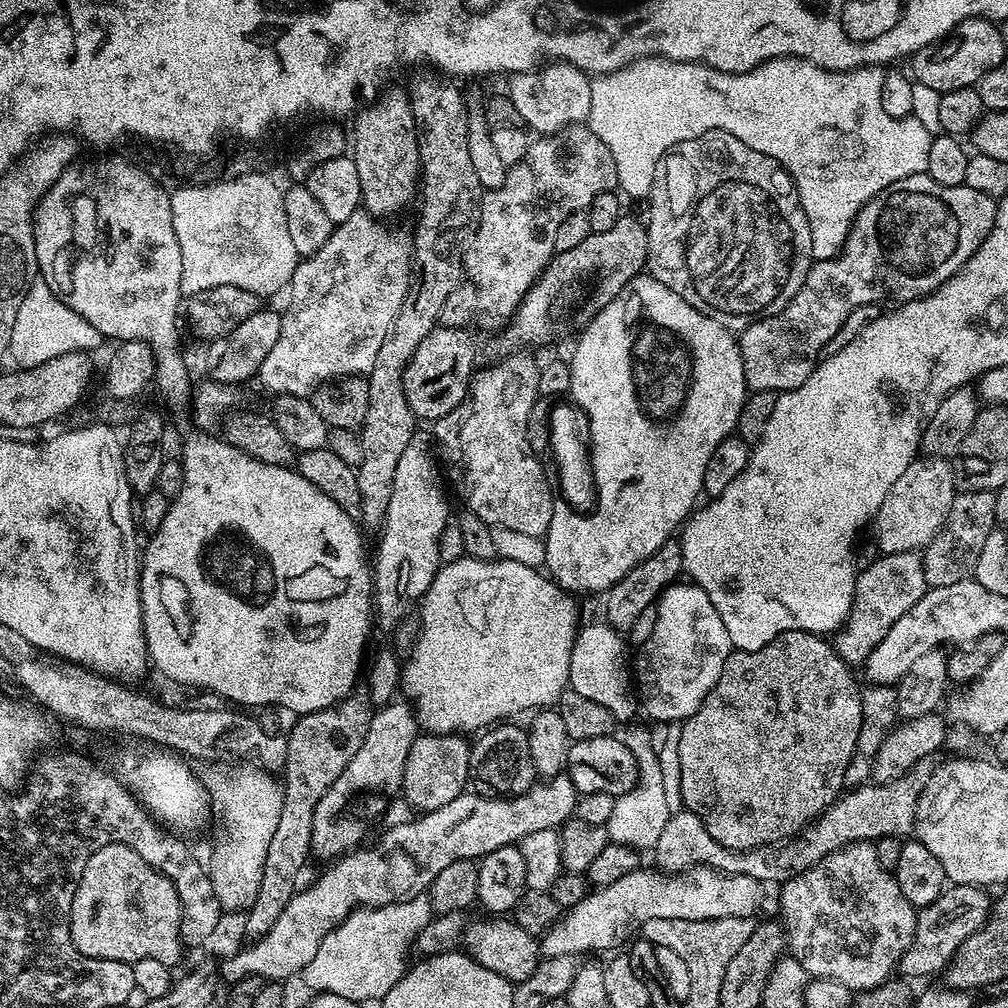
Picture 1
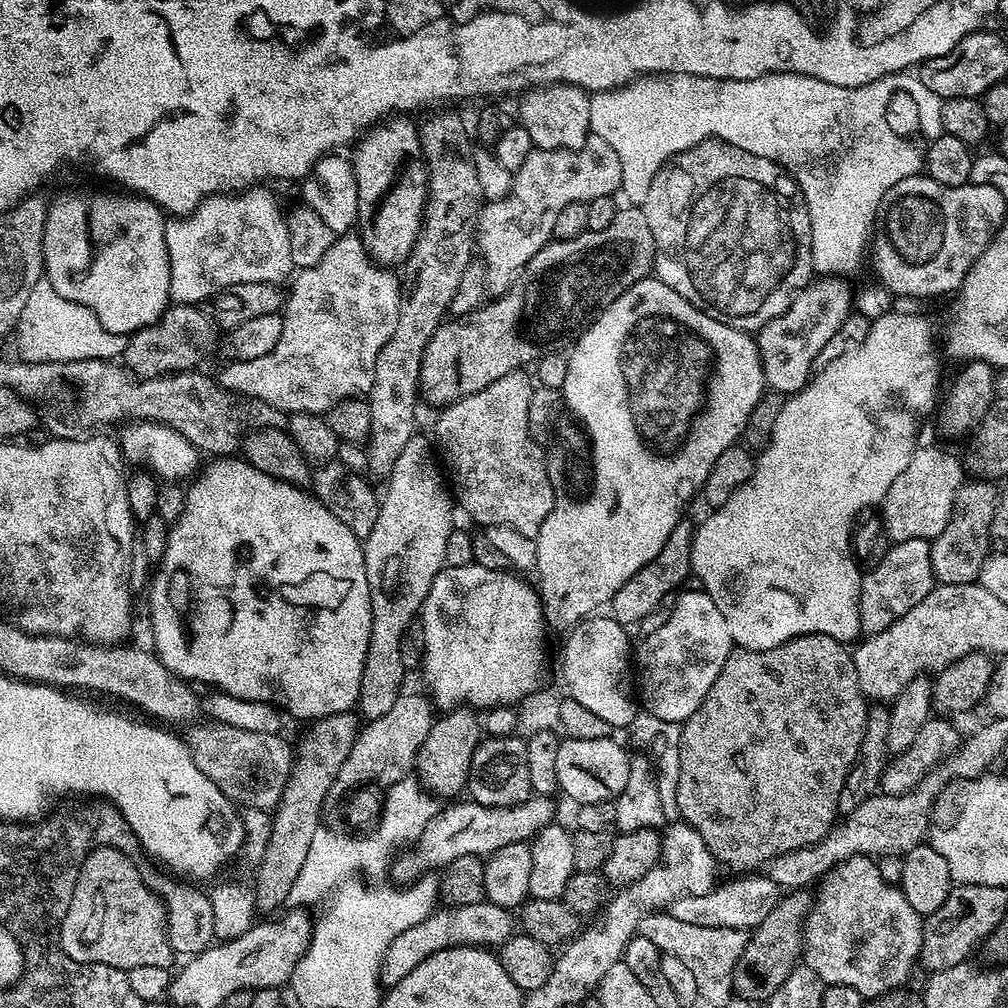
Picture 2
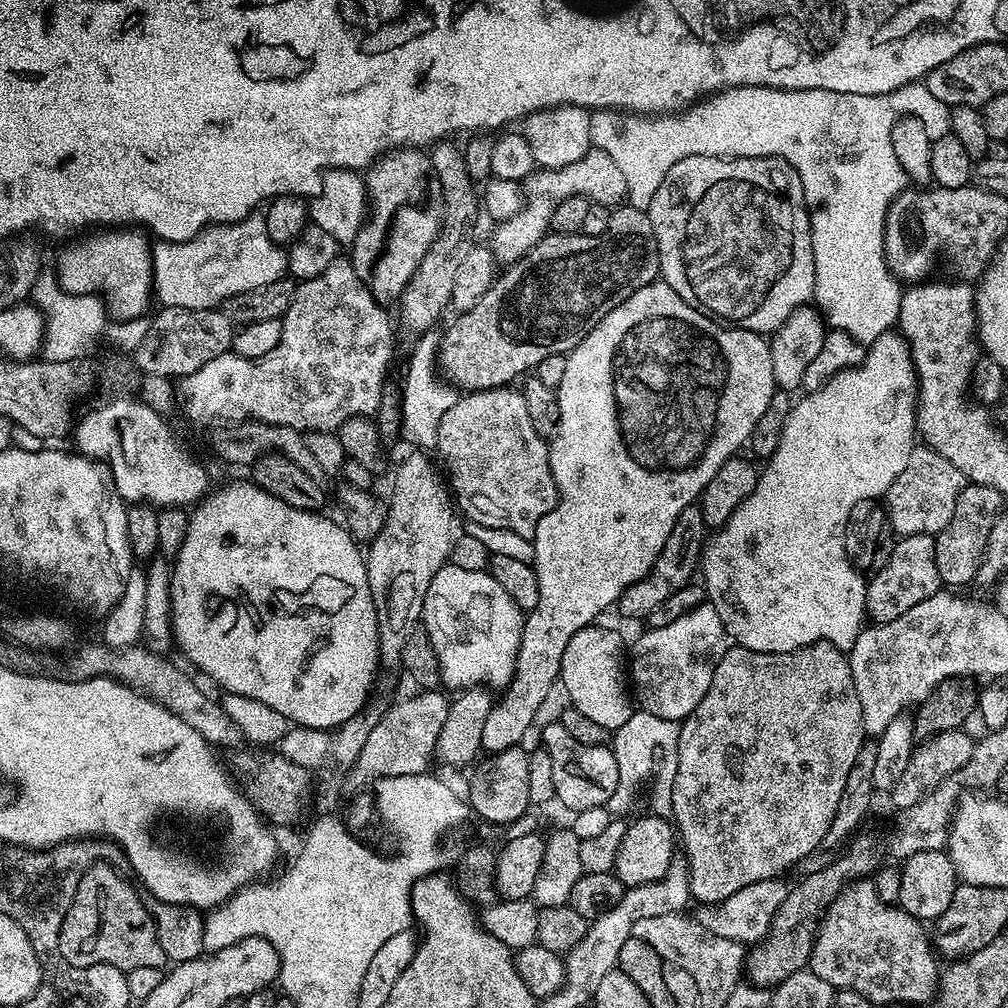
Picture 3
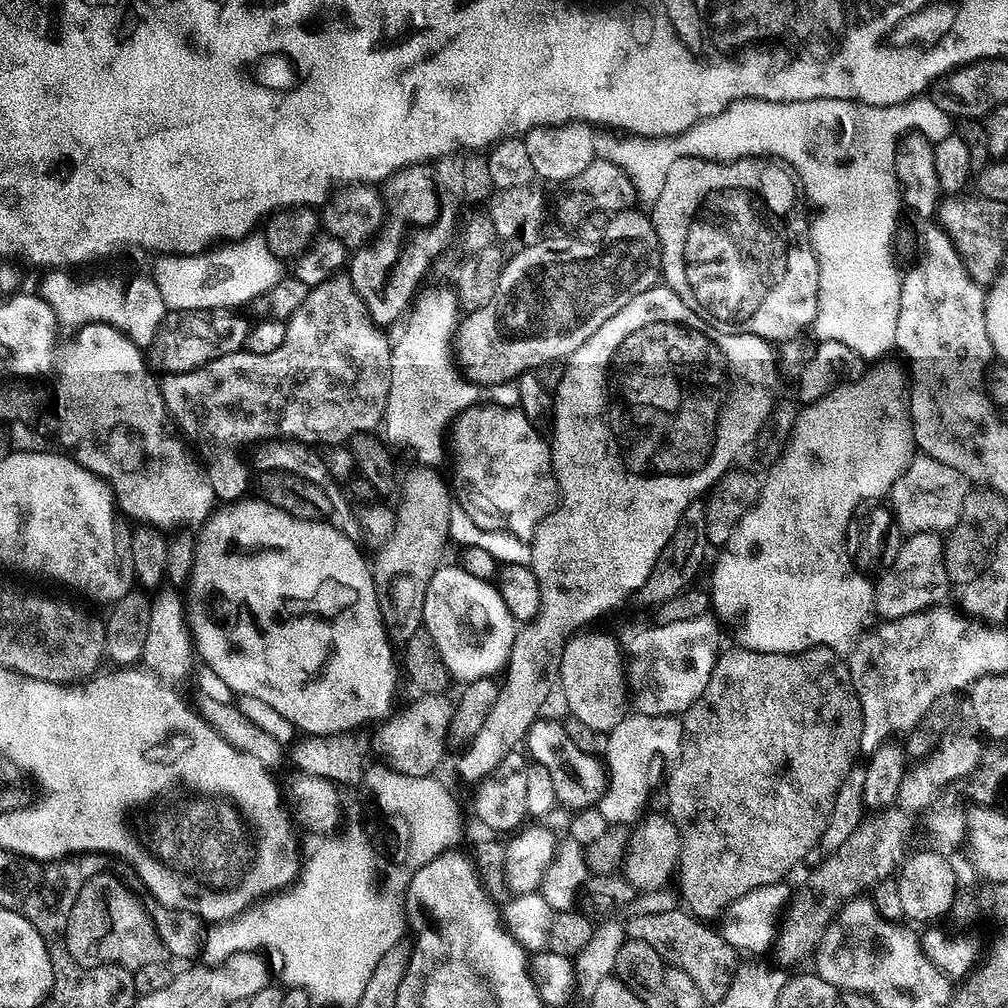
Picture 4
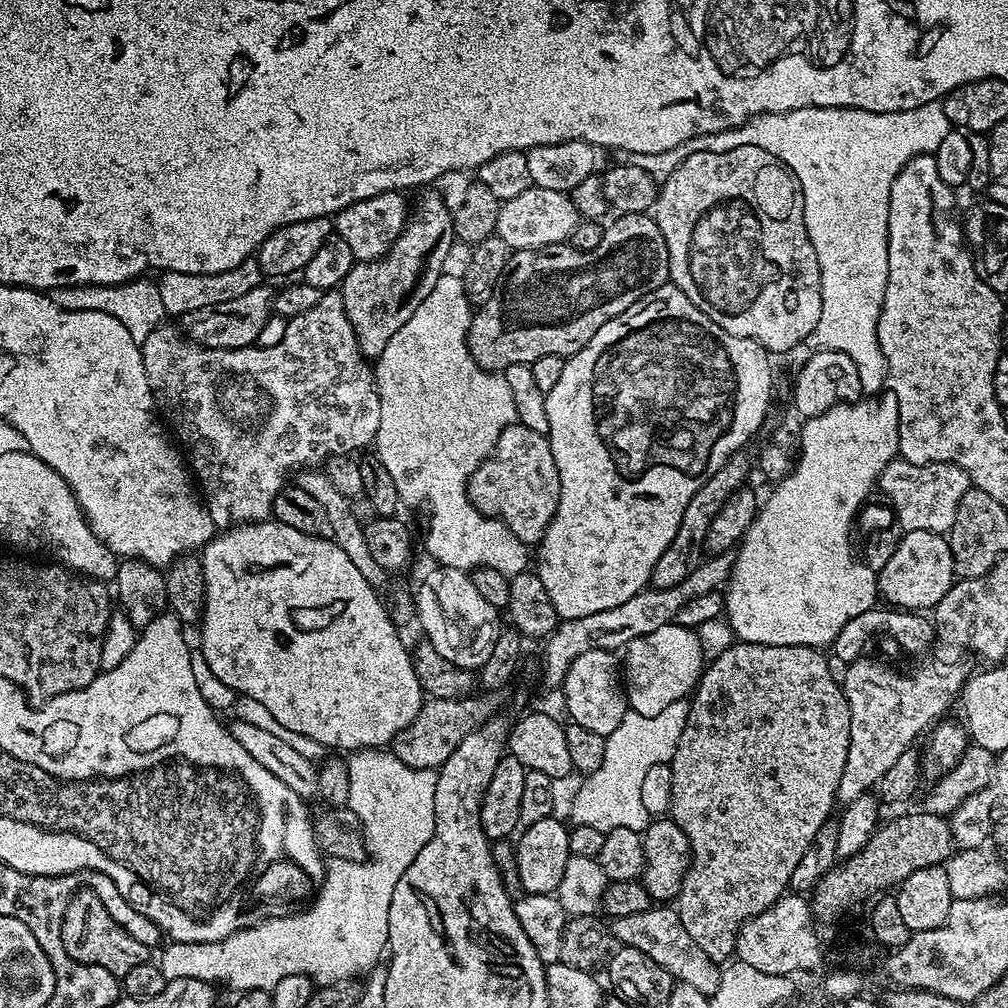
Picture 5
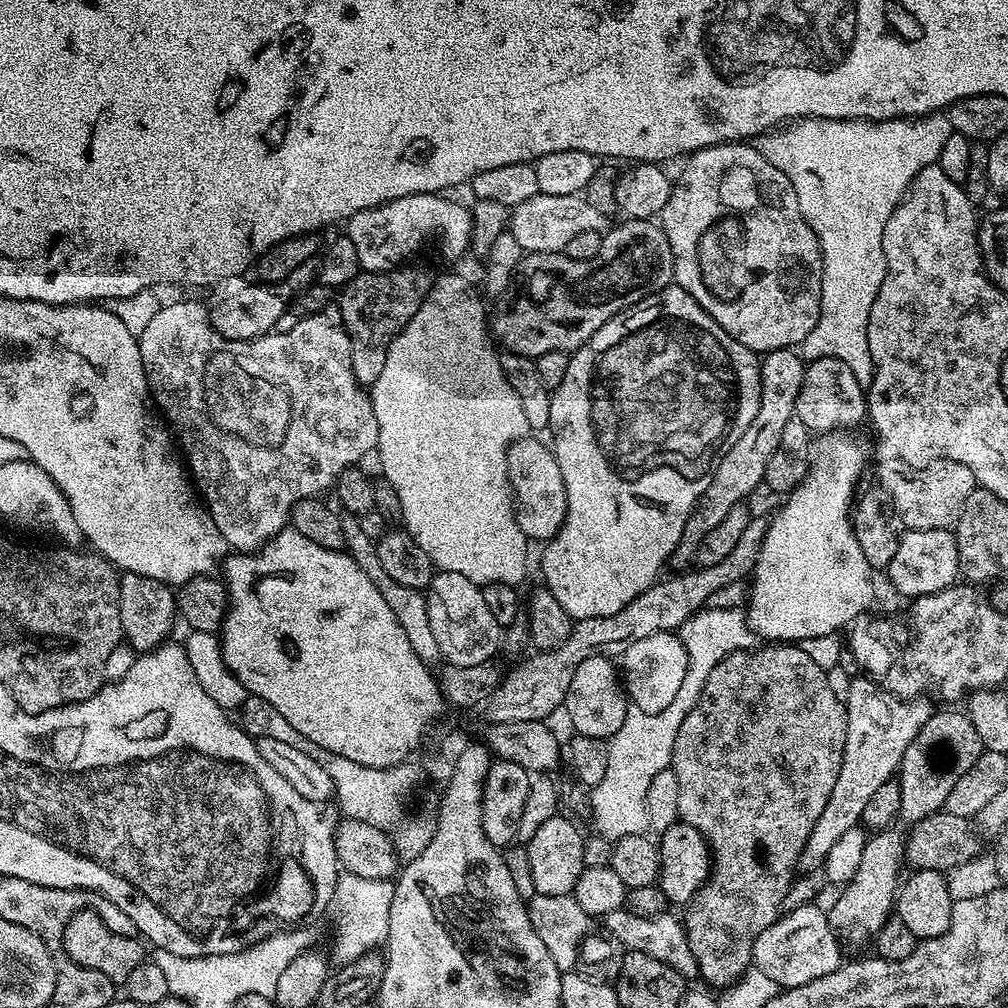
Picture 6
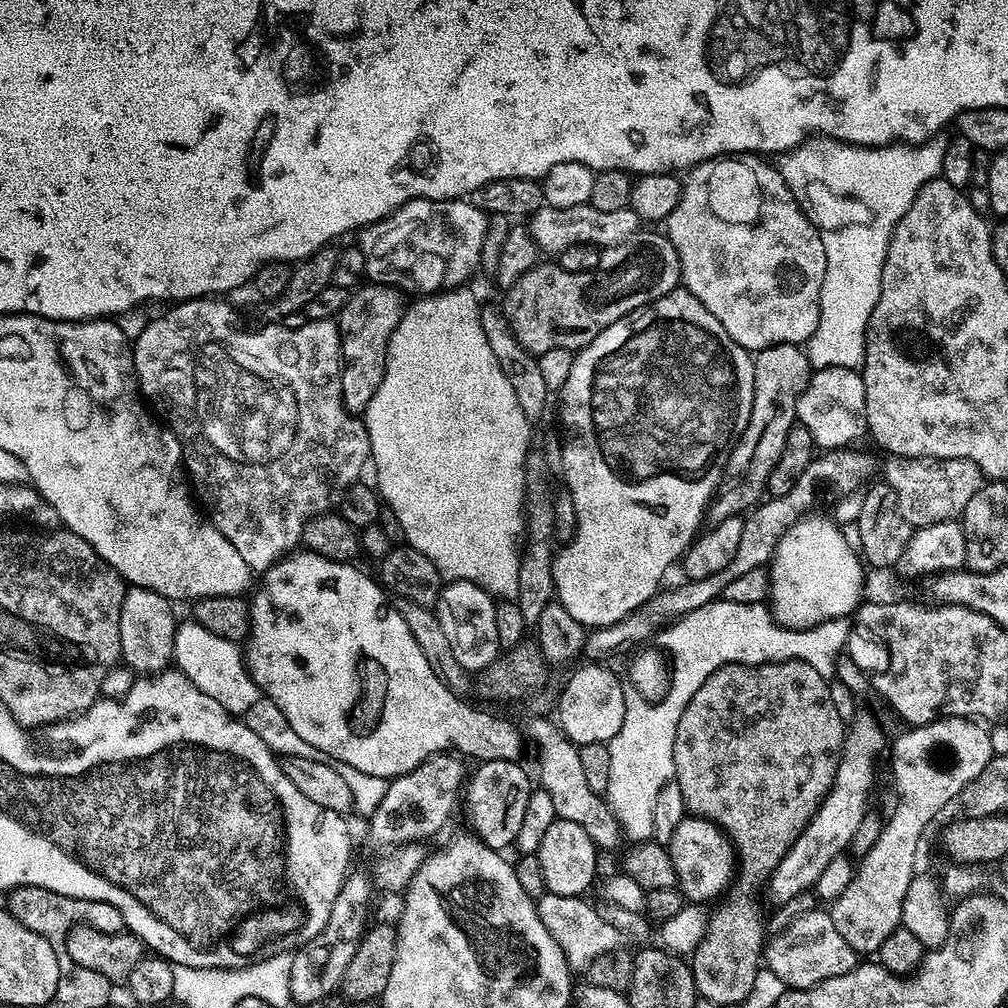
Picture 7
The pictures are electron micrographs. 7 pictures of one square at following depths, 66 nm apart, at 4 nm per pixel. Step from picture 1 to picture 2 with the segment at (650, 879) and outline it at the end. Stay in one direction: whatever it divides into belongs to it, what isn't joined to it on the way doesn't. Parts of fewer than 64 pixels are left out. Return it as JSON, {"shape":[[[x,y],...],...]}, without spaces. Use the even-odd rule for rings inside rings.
{"shape":[[[744,874],[736,879],[740,880],[728,880],[720,885],[717,883],[701,896],[680,896],[670,905],[672,916],[678,918],[678,922],[690,922],[693,926],[718,926],[745,930],[757,928],[762,918],[766,918],[766,914],[774,910],[782,889],[768,874]]]}

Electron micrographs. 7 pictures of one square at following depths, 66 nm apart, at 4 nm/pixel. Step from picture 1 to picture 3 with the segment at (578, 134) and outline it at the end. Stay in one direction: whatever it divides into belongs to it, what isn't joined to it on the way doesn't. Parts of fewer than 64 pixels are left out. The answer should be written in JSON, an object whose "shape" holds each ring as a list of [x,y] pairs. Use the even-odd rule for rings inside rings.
{"shape":[[[591,147],[588,153],[578,162],[570,162],[570,166],[561,168],[537,167],[522,182],[522,191],[525,202],[524,207],[514,218],[499,221],[495,225],[496,233],[492,236],[490,247],[501,265],[507,266],[516,263],[525,256],[538,241],[545,239],[549,231],[554,206],[562,202],[562,198],[571,196],[584,196],[593,204],[605,204],[610,210],[625,203],[628,191],[626,190],[626,177],[622,169],[600,148]]]}

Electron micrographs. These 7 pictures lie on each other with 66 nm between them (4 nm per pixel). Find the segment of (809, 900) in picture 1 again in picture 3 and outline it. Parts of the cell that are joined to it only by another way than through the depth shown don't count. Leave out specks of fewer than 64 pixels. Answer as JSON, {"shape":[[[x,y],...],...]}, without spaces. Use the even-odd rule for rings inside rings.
{"shape":[[[871,879],[854,880],[847,884],[834,902],[828,905],[824,919],[820,921],[820,931],[812,944],[810,970],[830,982],[833,990],[849,988],[871,1000],[873,1005],[880,1004],[924,1004],[933,999],[938,991],[937,957],[930,947],[930,940],[924,937],[925,925],[915,920],[904,908],[887,904],[878,898]]]}

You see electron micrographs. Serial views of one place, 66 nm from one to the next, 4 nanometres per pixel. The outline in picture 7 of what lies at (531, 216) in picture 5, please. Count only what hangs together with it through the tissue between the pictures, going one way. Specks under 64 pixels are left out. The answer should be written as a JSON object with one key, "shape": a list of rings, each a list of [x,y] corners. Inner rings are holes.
{"shape":[[[587,203],[565,208],[542,207],[530,217],[526,227],[541,253],[558,254],[566,250],[566,246],[574,246],[578,242],[594,244],[601,249],[609,248],[611,244],[617,244],[633,236],[641,224],[640,215],[631,206],[622,210],[598,210],[593,204]]]}

